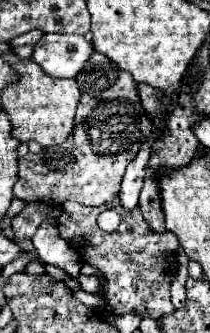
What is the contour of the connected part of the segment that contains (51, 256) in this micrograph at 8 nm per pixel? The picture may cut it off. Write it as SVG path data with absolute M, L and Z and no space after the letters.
M48 219L48 223L42 223L38 227L34 235L34 247L44 263L64 269L72 279L78 281L80 257L64 239L58 237L56 219Z

